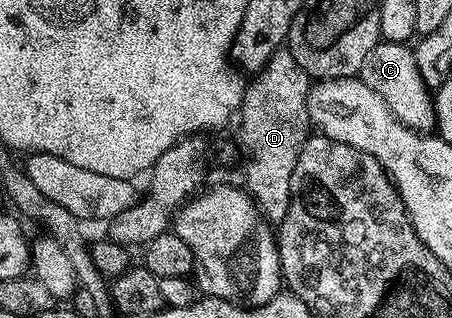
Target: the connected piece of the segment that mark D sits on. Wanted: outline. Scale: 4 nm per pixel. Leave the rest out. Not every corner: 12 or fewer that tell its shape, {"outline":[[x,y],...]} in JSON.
{"outline":[[279,50],[246,84],[244,187],[281,222],[312,77]]}

